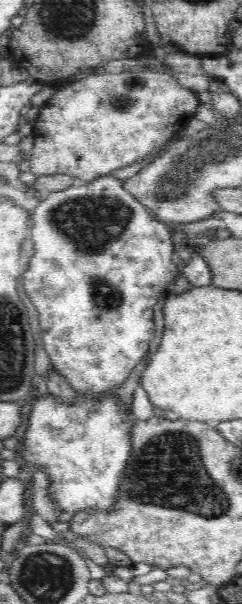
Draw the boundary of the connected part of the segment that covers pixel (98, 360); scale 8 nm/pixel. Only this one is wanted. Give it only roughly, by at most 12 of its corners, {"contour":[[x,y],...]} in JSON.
{"contour":[[107,174],[40,197],[23,274],[53,368],[127,380],[179,277]]}

